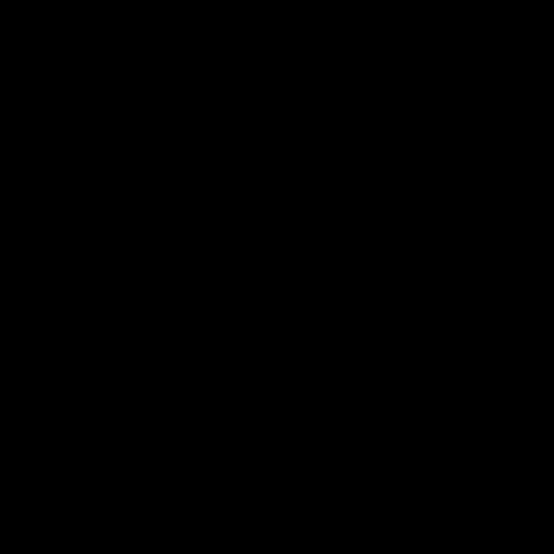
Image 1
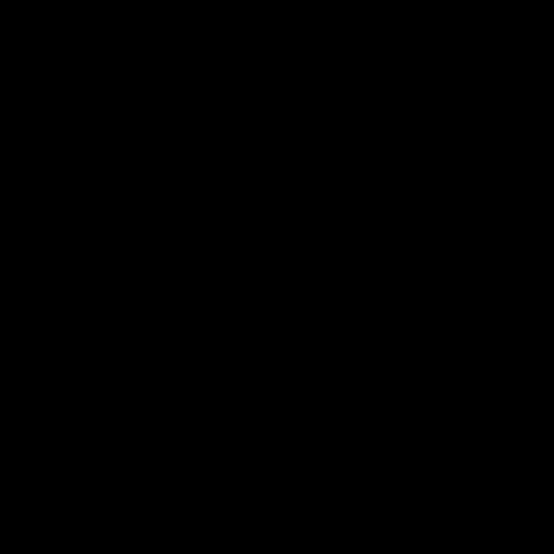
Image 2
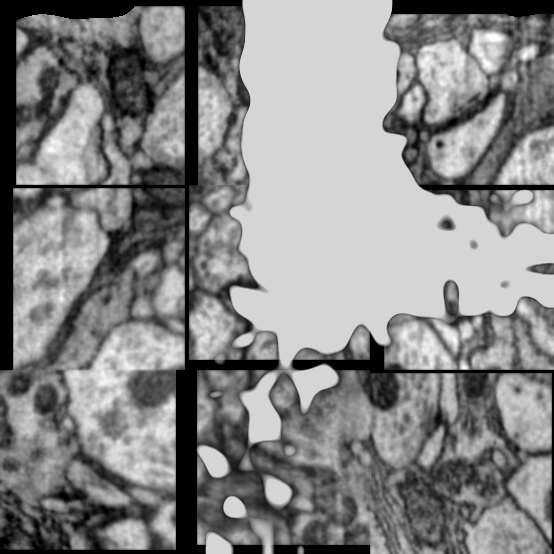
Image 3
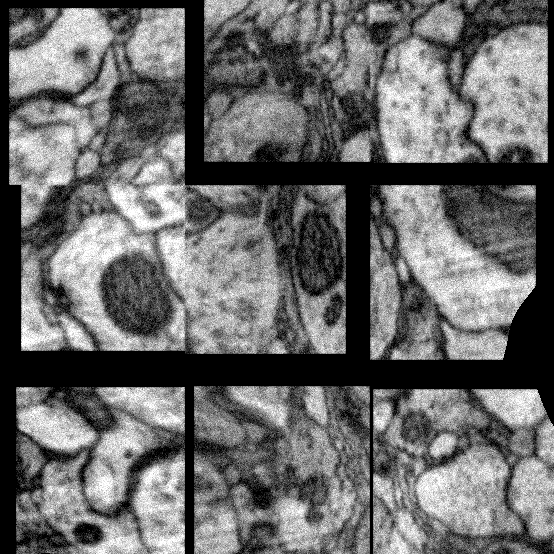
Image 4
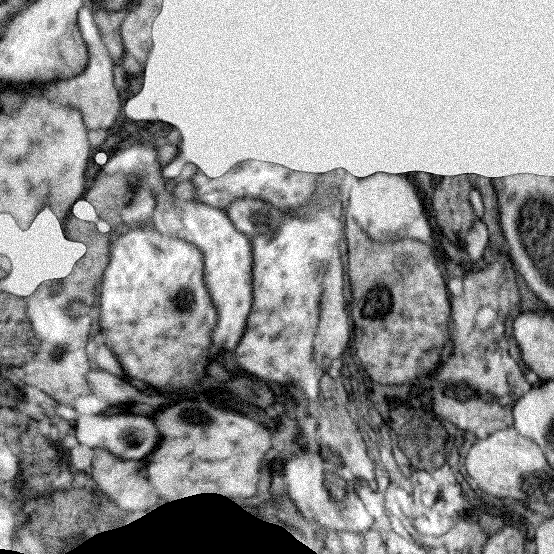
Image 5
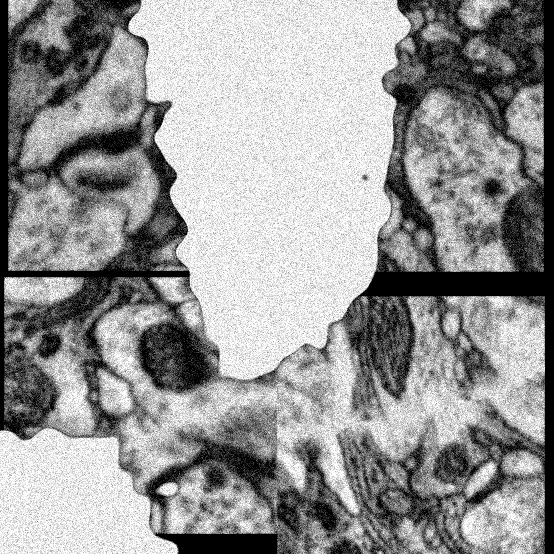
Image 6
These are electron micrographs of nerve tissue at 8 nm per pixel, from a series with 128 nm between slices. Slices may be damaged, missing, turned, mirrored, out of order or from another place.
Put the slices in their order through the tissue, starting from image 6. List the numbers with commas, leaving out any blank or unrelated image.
6, 4, 3, 5

